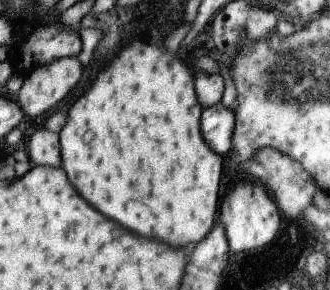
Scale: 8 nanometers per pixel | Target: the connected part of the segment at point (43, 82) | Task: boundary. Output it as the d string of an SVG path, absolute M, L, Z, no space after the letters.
M79 56L59 58L59 60L53 60L51 64L37 66L37 68L23 78L24 82L17 94L16 102L25 114L29 114L33 118L41 116L45 112L51 112L81 82L81 76L83 76L83 70L81 70Z

